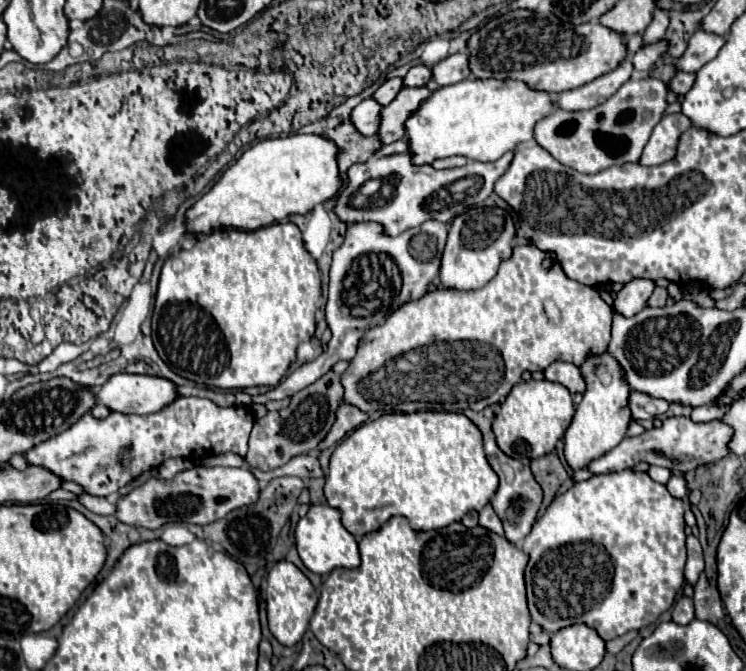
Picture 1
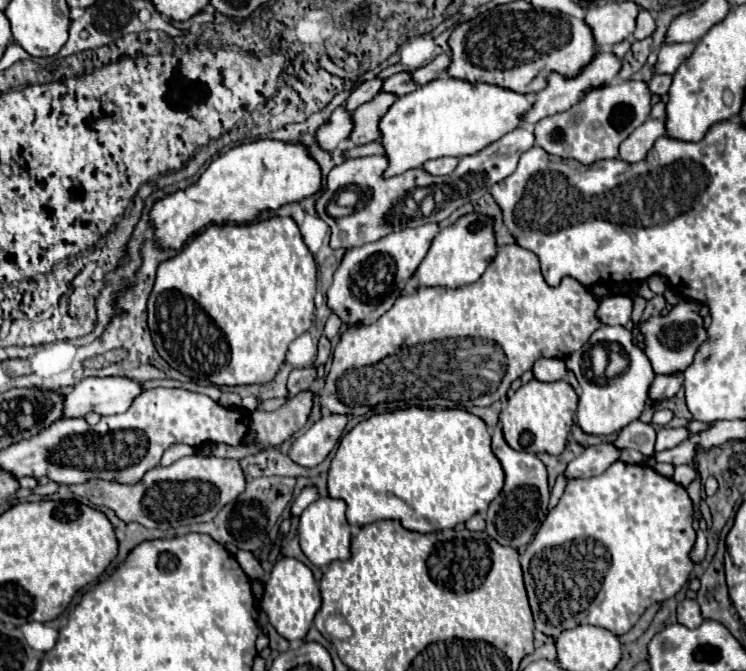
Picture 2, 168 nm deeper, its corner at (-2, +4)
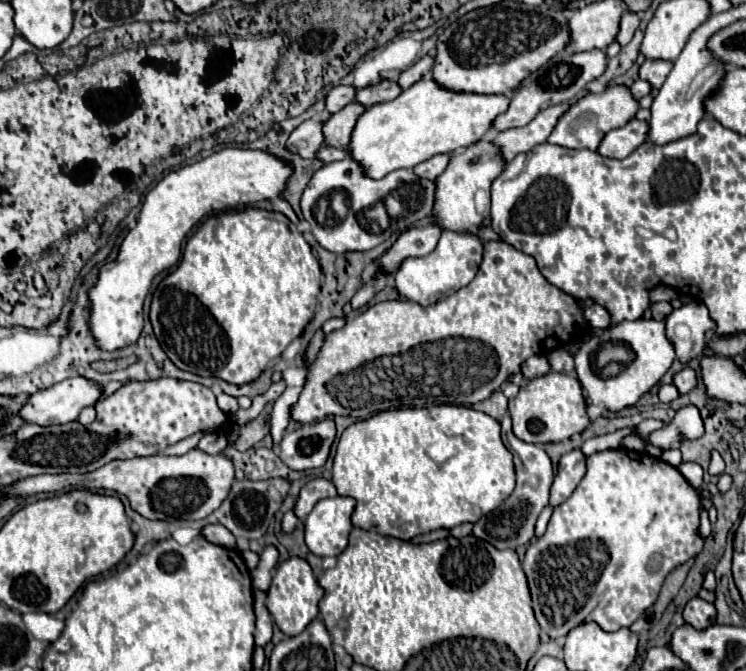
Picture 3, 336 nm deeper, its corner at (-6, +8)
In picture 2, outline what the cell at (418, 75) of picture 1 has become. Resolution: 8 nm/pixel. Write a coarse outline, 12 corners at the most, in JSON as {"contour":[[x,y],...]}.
{"contour":[[410,72],[384,80],[384,92],[404,96],[416,90]]}

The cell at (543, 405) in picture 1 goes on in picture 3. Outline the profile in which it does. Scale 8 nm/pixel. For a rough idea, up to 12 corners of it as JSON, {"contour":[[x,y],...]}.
{"contour":[[548,372],[510,400],[514,434],[568,440],[590,424],[578,378]]}

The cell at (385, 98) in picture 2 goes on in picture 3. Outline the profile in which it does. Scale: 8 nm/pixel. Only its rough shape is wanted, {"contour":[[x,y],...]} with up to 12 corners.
{"contour":[[352,102],[324,122],[324,146],[346,148],[364,106]]}

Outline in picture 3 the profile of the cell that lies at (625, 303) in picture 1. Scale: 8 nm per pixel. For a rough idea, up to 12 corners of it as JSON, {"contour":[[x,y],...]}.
{"contour":[[592,304],[584,310],[590,328],[608,328],[606,308]]}

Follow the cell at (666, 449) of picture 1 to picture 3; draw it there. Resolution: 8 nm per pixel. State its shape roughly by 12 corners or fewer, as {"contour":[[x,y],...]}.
{"contour":[[586,456],[560,458],[550,488],[550,508],[560,506],[586,472]]}

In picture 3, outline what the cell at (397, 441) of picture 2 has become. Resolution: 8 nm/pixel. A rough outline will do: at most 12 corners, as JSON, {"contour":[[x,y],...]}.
{"contour":[[466,406],[348,426],[354,526],[410,540],[512,494],[498,420]]}

